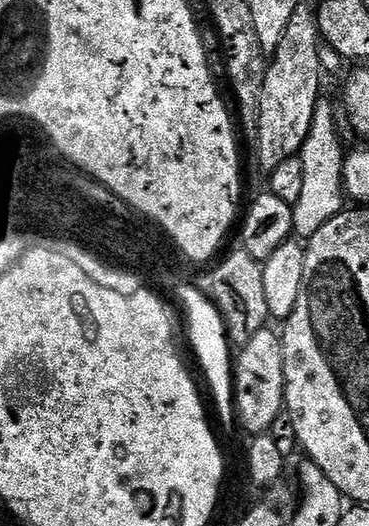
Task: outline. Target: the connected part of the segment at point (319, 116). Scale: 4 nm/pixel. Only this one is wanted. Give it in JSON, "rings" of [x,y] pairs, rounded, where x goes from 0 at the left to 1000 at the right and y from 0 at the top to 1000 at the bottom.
{"rings":[[[870,186],[859,209],[851,211],[848,240],[837,247],[837,262],[827,262],[821,283],[808,295],[816,316],[827,316],[827,340],[816,361],[816,376],[794,390],[797,447],[810,452],[840,452],[881,430],[911,407],[932,401],[935,367],[930,354],[930,312],[935,283],[919,260],[919,228],[908,209],[886,186]]]}

